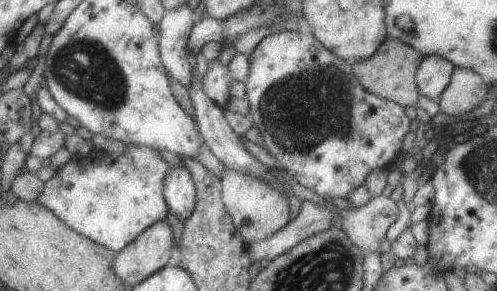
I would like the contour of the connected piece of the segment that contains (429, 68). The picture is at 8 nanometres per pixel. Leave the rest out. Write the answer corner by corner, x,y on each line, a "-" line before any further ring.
426,56
417,71
417,82
422,96
438,101
451,84
456,69
444,56

